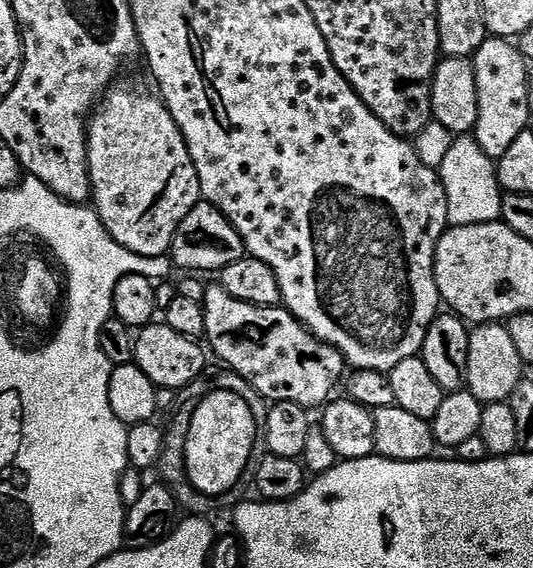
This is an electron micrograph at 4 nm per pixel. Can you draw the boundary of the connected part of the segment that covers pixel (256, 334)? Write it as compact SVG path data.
M214 284L206 290L206 295L201 295L200 298L202 304L202 311L204 312L204 322L206 324L206 333L204 335L205 341L210 341L210 346L214 349L214 354L227 366L230 370L235 370L256 393L262 398L267 398L267 403L273 404L276 402L291 402L292 404L300 404L307 408L313 408L313 406L321 407L324 402L324 397L322 394L326 394L338 381L343 378L348 370L348 363L345 358L342 357L342 353L335 348L335 346L330 346L327 342L322 342L315 334L311 334L289 310L285 308L279 308L278 306L253 306L252 304L244 304L240 300L236 300L232 296L228 296L228 292L220 284Z

